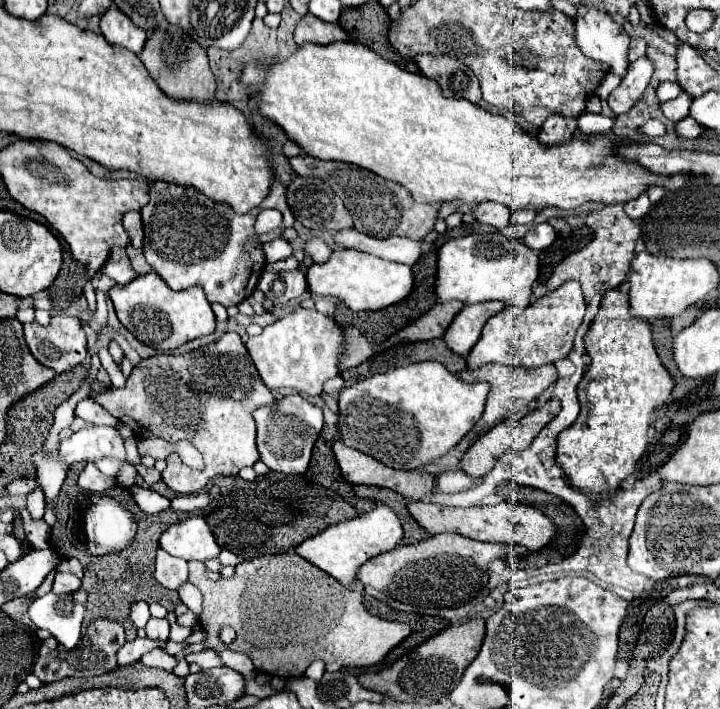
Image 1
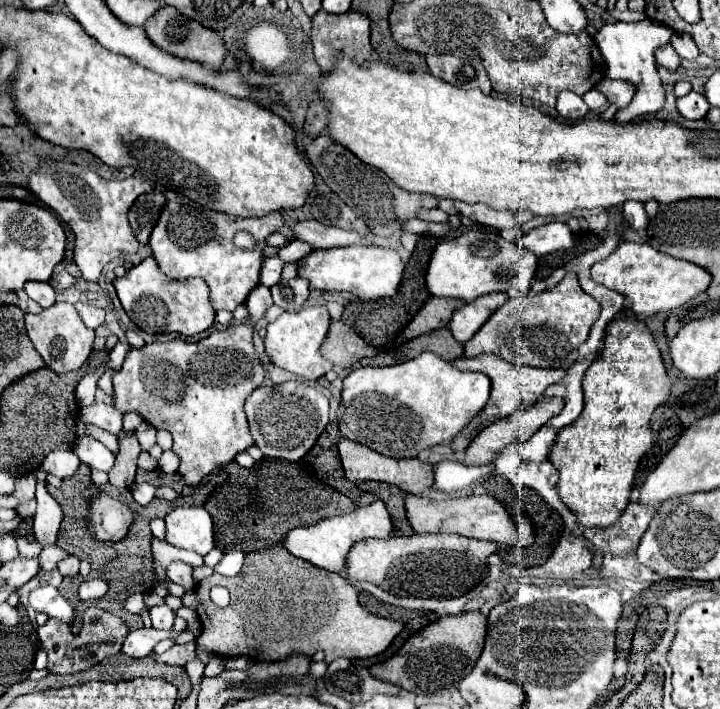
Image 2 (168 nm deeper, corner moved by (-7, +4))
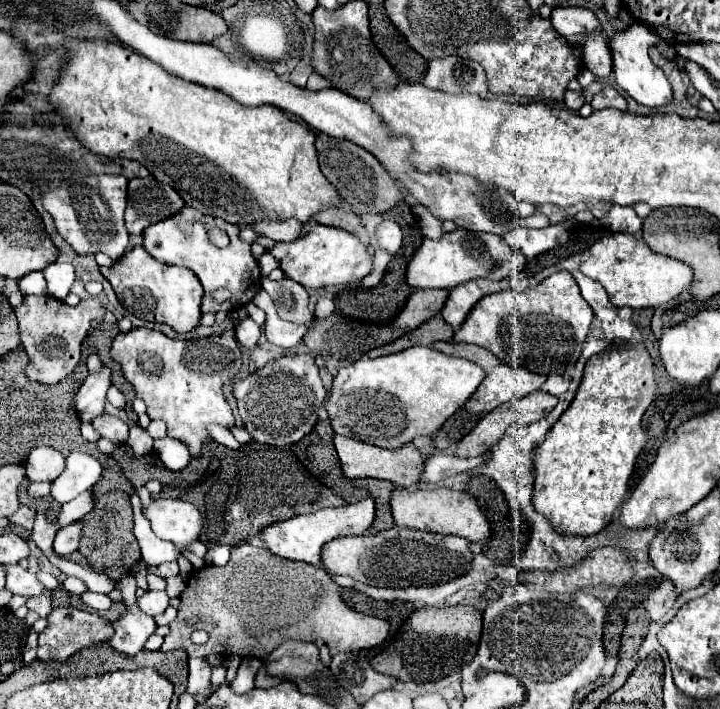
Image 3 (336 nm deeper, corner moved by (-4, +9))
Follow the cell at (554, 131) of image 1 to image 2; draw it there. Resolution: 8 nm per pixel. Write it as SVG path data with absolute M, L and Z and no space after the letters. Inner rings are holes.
M560 92L558 94L556 110L560 112L562 118L570 118L570 120L580 120L588 114L588 106L584 104L584 100L572 92Z

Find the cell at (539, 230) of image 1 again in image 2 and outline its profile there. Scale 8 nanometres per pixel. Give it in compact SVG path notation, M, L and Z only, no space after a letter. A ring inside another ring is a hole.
M550 222L530 230L528 234L520 236L518 242L536 256L546 256L558 250L570 250L574 246L576 234L564 222Z

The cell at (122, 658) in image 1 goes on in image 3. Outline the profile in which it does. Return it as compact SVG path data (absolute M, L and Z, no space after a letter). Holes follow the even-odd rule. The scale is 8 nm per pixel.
M123 577L117 583L117 589L123 591L127 613L113 623L115 635L109 639L109 645L123 655L137 655L143 649L145 641L155 633L157 623L153 617L145 615L135 601L135 577Z

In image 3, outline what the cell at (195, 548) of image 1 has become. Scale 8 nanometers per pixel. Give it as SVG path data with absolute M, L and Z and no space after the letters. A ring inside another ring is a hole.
M155 499L151 501L149 509L143 511L143 515L149 519L151 529L165 541L171 541L177 549L177 563L181 569L181 577L189 577L193 571L193 565L185 557L187 547L199 539L203 529L203 517L199 509L181 499Z

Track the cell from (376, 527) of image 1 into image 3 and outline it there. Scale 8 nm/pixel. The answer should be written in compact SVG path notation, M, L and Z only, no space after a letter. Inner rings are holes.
M367 497L363 501L349 503L343 507L319 509L311 515L299 515L299 517L281 521L281 523L273 523L267 529L263 529L259 537L263 539L263 545L279 557L293 559L293 561L305 561L305 563L321 567L321 551L329 541L337 537L363 535L373 525L373 521L375 521L375 503L373 503L373 497Z

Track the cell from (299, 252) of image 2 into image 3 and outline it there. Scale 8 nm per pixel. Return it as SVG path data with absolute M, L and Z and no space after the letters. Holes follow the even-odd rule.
M265 251L265 253L261 255L261 259L259 259L259 267L261 267L261 273L263 273L263 275L269 275L273 269L279 267L279 261L277 261L269 251Z

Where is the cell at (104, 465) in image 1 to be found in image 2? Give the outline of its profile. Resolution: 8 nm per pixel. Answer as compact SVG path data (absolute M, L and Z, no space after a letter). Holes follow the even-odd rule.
M84 436L76 442L74 454L80 458L82 464L86 464L92 470L108 472L114 466L114 454L104 444L100 444L90 436Z

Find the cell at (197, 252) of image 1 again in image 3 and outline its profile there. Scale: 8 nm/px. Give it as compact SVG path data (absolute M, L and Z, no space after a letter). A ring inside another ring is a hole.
M185 205L177 215L167 217L159 223L153 223L149 229L145 229L143 233L143 247L149 251L149 255L153 255L157 261L165 263L165 265L183 265L187 269L191 269L203 289L205 289L205 297L201 303L201 311L233 311L245 303L249 303L255 293L261 291L261 271L259 271L259 263L257 259L251 255L251 245L239 239L239 227L233 223L227 223L219 217L211 217L211 215L203 215L197 209ZM211 227L221 227L227 231L231 243L223 249L215 247L209 243L207 239L207 231ZM217 289L229 289L231 291L231 299L217 303L213 299L213 291Z

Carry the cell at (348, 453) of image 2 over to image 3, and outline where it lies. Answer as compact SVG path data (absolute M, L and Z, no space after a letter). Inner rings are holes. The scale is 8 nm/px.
M335 435L333 437L339 461L341 461L341 469L345 473L345 477L355 479L355 477L375 477L375 479L387 479L391 483L395 483L397 487L409 487L421 481L421 473L425 467L425 459L423 455L415 449L413 443L403 445L399 449L379 449L343 435Z

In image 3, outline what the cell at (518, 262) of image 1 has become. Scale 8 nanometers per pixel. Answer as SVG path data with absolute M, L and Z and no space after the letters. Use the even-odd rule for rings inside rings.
M455 229L439 241L423 239L407 267L407 283L415 289L453 289L471 279L507 279L527 263L525 255L515 251L507 241L493 233L473 233Z

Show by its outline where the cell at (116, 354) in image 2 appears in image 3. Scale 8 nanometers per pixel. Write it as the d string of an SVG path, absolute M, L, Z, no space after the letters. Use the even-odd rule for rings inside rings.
M103 365L101 371L89 373L75 395L75 409L81 421L91 421L103 413L105 393L111 387L111 367Z

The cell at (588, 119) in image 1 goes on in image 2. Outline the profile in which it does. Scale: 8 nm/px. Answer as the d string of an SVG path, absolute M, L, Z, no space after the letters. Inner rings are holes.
M640 20L634 24L628 22L616 22L616 24L604 24L596 36L594 42L598 46L598 50L602 52L604 60L606 60L606 76L608 78L628 78L628 82L634 84L636 94L630 102L630 106L626 106L624 110L616 112L616 122L632 122L636 120L636 116L644 116L644 114L656 114L658 110L664 108L666 102L666 92L664 86L658 78L658 68L656 68L656 60L654 60L654 52L656 48L664 46L670 42L672 30L662 26L660 22L648 22L648 20Z

